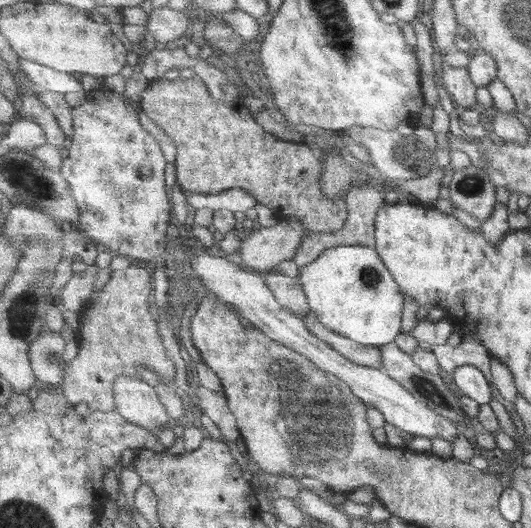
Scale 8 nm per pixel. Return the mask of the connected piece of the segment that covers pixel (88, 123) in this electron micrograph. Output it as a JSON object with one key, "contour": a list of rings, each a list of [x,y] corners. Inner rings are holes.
{"contour":[[[100,89],[99,94],[89,102],[89,97],[86,94],[85,102],[82,105],[72,108],[74,118],[74,133],[72,134],[72,143],[68,148],[68,156],[64,158],[61,172],[63,177],[67,179],[72,189],[72,195],[75,197],[77,204],[80,207],[80,226],[78,229],[87,233],[98,245],[103,245],[114,254],[123,255],[124,257],[132,257],[141,260],[147,260],[147,264],[155,264],[155,261],[165,255],[169,248],[169,240],[167,239],[167,228],[171,224],[172,205],[167,196],[167,186],[165,186],[165,166],[167,160],[163,156],[163,150],[159,146],[159,142],[141,126],[139,116],[135,106],[131,106],[126,98],[115,94],[113,91]]]}

